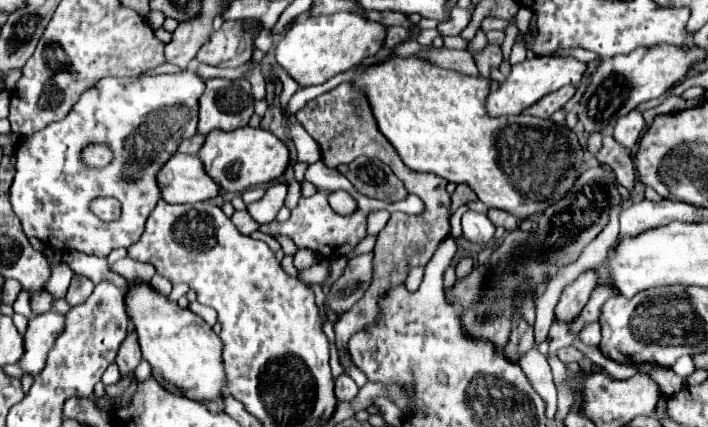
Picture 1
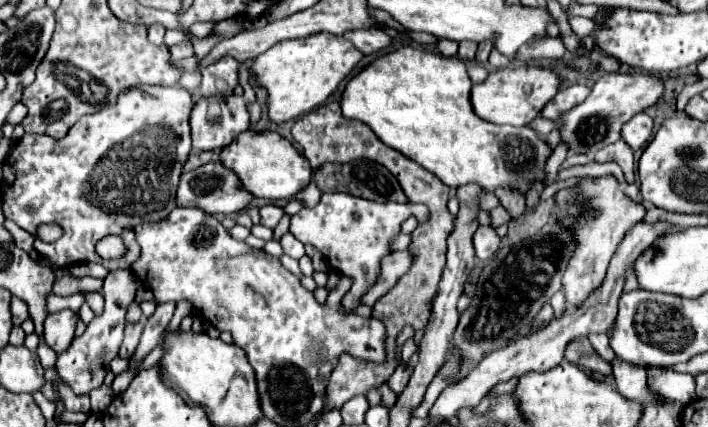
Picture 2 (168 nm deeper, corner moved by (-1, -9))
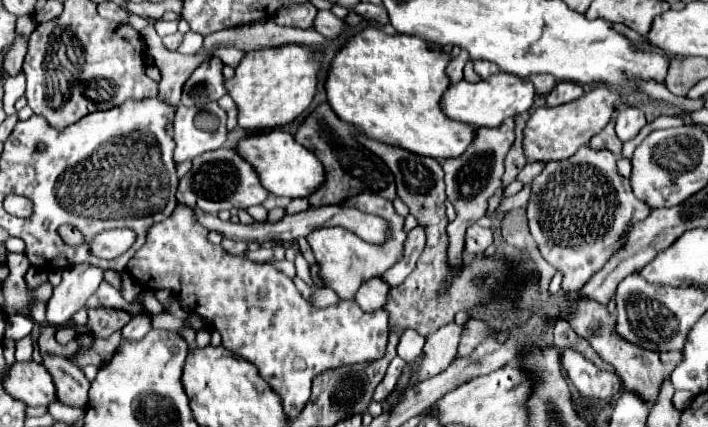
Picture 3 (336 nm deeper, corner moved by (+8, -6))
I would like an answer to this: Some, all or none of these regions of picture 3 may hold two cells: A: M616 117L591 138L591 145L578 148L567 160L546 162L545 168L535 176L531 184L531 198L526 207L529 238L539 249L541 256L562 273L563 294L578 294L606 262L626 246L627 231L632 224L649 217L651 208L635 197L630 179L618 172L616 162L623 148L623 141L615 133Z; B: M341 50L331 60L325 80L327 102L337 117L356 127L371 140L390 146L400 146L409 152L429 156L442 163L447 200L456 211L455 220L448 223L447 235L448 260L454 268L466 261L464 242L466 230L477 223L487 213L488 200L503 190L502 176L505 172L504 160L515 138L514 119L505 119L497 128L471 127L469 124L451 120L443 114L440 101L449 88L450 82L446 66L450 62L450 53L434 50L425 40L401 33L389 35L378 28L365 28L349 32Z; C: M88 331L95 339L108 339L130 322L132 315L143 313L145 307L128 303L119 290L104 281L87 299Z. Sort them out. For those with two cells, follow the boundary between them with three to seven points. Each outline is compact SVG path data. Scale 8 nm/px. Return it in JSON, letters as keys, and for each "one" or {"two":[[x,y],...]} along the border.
{"A":{"two":[[589,147],[606,148],[617,157]]},"B":{"two":[[475,128],[474,138],[460,155],[440,161]]},"C":{"two":[[88,309],[99,306],[114,307],[124,309],[132,314]]}}

